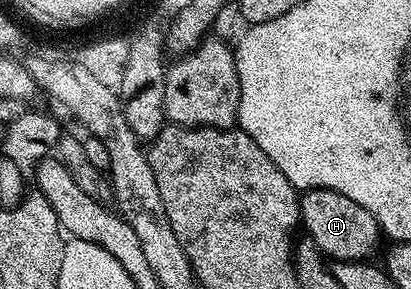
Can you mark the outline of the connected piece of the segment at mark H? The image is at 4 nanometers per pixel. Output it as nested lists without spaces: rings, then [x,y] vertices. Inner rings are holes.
[[[309,189],[300,193],[300,223],[303,232],[332,261],[368,261],[382,242],[380,224],[374,215],[333,189]]]

